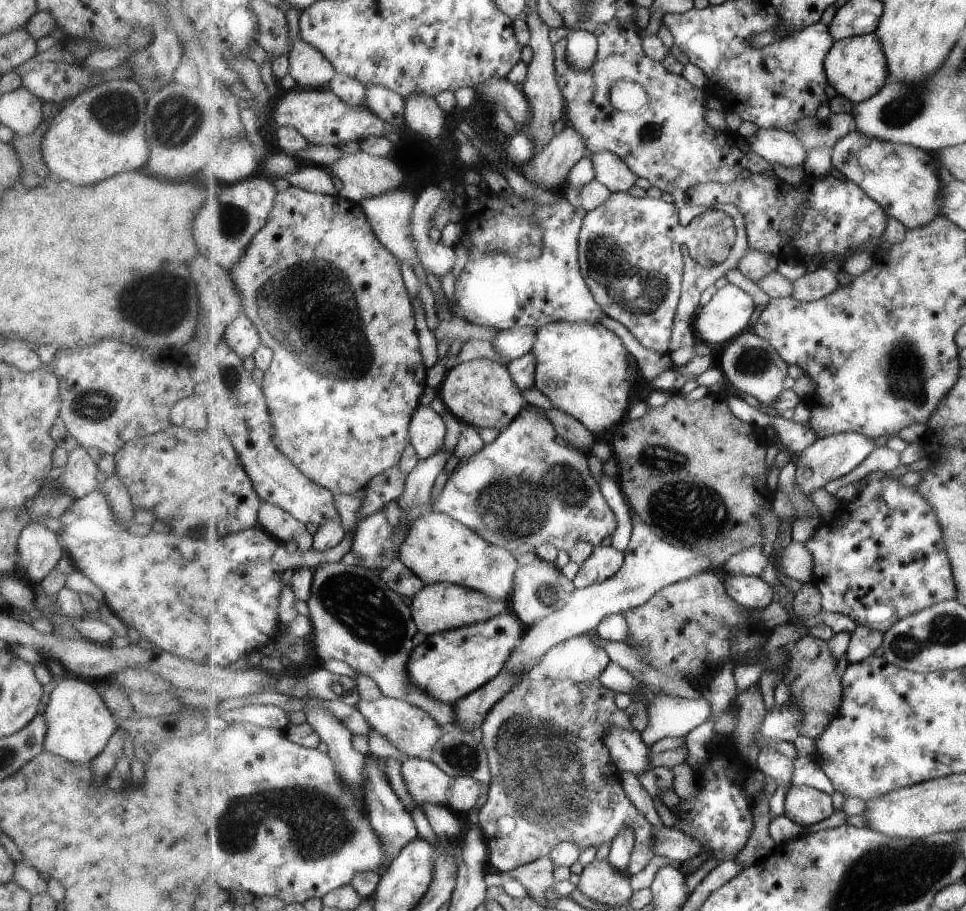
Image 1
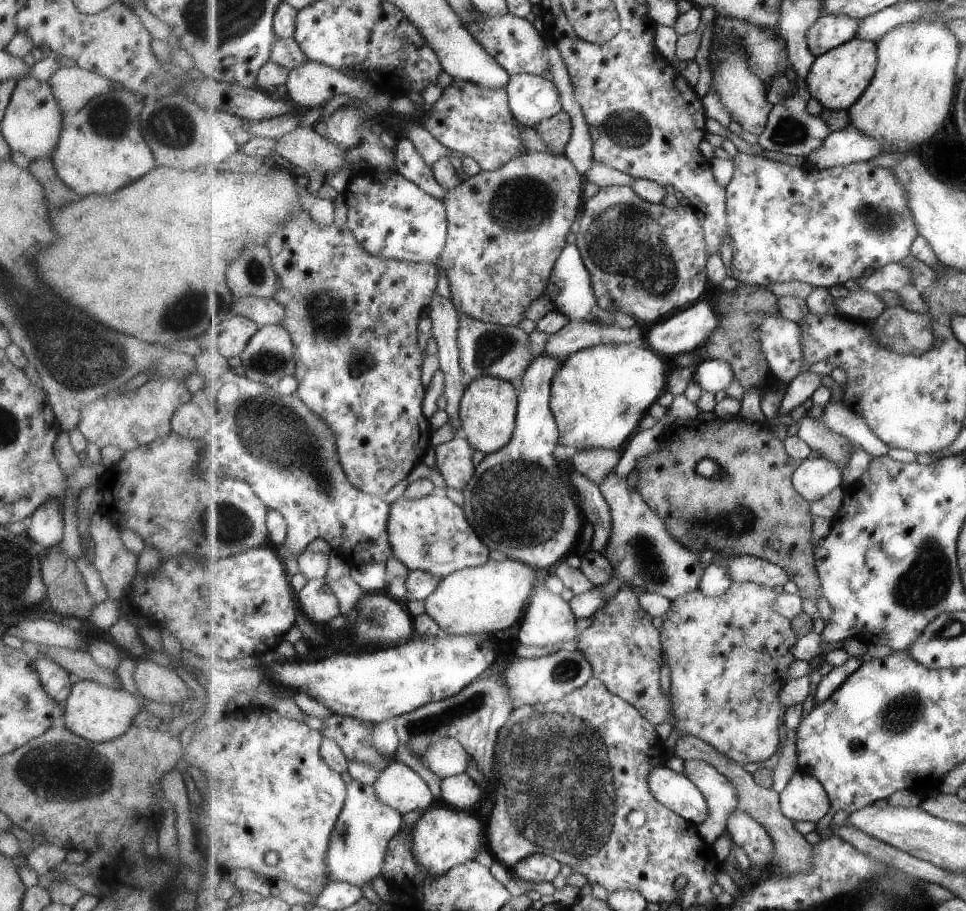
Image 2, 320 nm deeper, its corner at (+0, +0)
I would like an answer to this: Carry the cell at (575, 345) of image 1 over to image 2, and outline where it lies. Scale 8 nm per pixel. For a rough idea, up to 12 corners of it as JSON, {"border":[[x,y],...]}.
{"border":[[601,344],[550,389],[559,443],[619,450],[667,391],[671,361]]}

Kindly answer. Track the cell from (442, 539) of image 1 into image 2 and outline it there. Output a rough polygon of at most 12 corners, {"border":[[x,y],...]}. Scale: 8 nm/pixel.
{"border":[[440,491],[391,504],[394,555],[445,579],[491,560]]}

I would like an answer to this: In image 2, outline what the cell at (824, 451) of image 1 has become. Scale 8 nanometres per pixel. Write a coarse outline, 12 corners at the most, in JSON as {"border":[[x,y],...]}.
{"border":[[826,457],[795,470],[795,490],[809,503],[844,486],[845,468]]}

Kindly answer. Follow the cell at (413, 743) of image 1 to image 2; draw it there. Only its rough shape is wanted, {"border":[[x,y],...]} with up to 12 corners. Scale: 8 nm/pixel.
{"border":[[457,738],[433,742],[420,760],[443,780],[466,773],[471,757]]}

